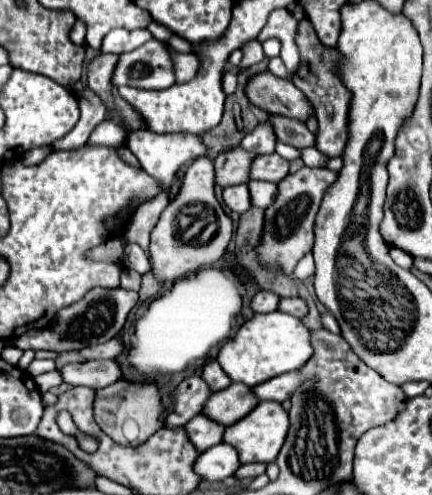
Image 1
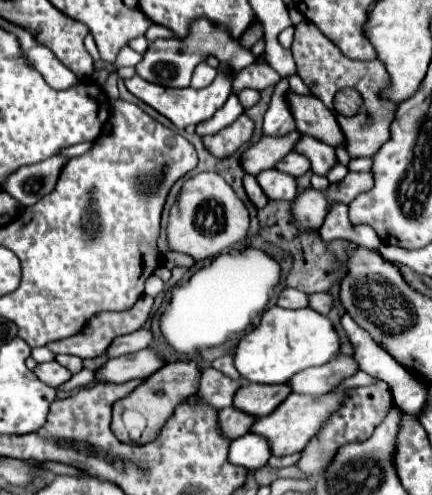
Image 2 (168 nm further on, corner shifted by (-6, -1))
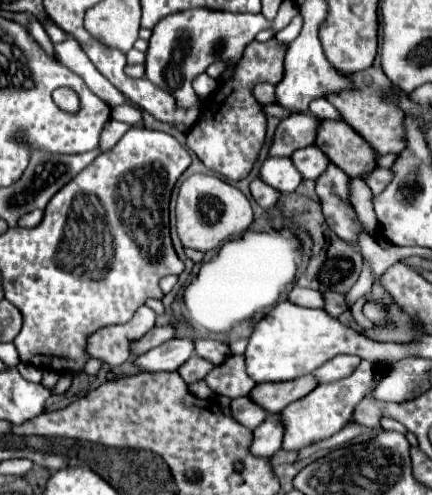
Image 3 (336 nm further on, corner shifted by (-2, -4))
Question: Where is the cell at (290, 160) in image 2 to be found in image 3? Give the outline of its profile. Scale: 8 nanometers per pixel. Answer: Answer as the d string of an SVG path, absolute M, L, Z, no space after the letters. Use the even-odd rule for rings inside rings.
M316 145L294 151L290 155L290 159L304 179L316 179L324 171L324 167L328 165L328 157Z

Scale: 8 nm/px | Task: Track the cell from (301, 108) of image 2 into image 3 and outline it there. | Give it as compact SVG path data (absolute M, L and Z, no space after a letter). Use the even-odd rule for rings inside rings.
M322 119L316 131L316 147L320 147L348 177L362 177L364 171L374 169L376 153L344 121Z

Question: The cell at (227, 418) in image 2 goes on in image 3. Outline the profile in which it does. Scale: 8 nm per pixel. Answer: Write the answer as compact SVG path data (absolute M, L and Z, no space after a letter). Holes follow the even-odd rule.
M248 397L234 399L230 403L230 409L232 409L232 419L238 421L240 425L248 427L250 431L254 431L258 425L262 425L268 419L268 413L262 407L258 407L256 403L252 403Z

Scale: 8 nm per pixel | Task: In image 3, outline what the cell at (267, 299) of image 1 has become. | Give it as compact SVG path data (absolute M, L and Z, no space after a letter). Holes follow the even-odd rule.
M294 285L292 291L288 293L288 301L300 307L322 307L322 293L314 291L314 289L304 289Z

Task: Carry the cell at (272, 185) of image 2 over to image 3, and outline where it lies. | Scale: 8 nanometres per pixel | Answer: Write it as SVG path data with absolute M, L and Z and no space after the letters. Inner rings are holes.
M266 159L260 167L260 179L280 193L292 193L300 185L302 177L292 167L290 159Z

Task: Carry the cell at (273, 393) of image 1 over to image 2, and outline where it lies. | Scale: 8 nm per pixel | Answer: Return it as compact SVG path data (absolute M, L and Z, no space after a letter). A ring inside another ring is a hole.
M338 354L320 368L308 368L304 372L298 372L296 376L292 376L292 380L288 380L288 384L298 394L326 394L342 384L346 378L354 376L358 370L360 368L354 356Z

